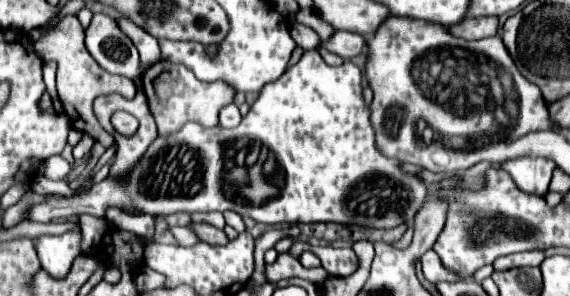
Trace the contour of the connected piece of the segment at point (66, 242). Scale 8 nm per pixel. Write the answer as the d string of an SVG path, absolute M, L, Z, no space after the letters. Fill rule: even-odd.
M77 230L61 236L41 234L35 238L35 252L51 278L61 280L69 274L73 260L79 256L79 240L81 236Z

